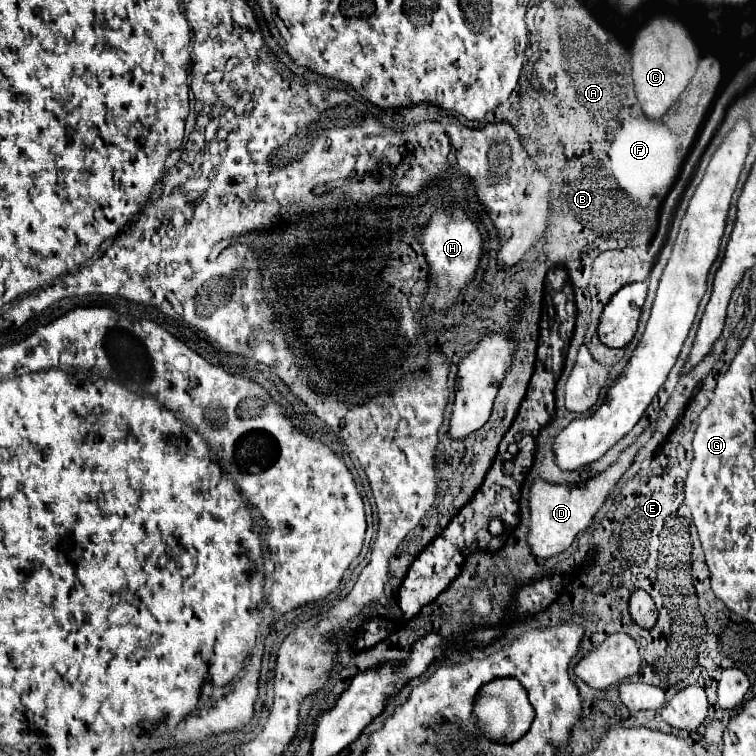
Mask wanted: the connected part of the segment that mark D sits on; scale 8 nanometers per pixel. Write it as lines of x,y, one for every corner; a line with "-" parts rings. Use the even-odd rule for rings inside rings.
653,426
647,432
643,432
641,438
619,456
617,464
613,464
611,468
601,472
597,478
591,478
591,482
587,482
583,486
547,484
545,480
539,480
539,478
531,482
531,492
529,492
531,518
529,518
529,534
527,534
527,544
529,544
531,554
535,554
537,558
551,558
571,546
571,542
575,540
579,530
585,530
591,524
595,512
603,506
607,494
613,490
613,486
619,482
619,478
631,466
635,452
651,438
651,430
653,430

